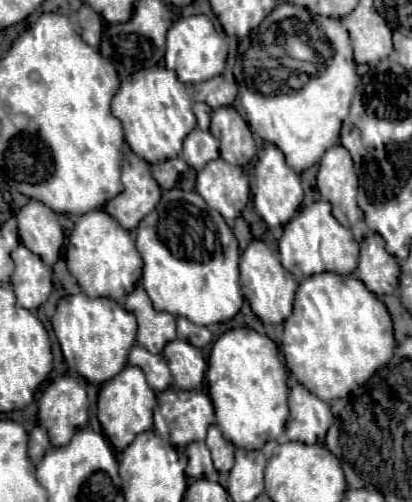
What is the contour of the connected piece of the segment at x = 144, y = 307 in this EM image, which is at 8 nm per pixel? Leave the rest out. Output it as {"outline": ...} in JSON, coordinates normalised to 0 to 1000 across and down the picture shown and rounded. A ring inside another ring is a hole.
{"outline":[[[342,568],[313,584],[303,616],[333,631],[333,683],[342,691],[367,703],[391,703],[396,691],[425,675],[425,631],[400,620],[376,620]]]}

